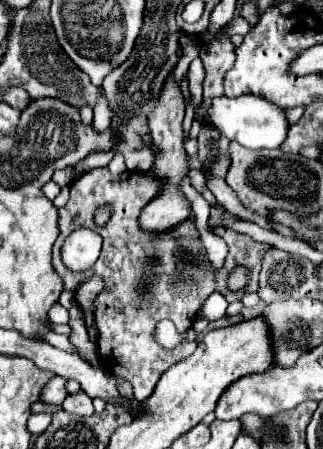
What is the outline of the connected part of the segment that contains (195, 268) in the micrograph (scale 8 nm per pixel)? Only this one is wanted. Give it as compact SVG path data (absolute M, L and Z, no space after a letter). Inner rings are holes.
M94 169L84 173L82 177L78 177L72 185L70 185L70 201L64 209L60 209L60 235L54 243L54 265L58 269L58 275L64 279L64 287L68 291L74 291L82 281L86 281L90 275L100 275L106 283L104 291L98 295L96 299L96 325L98 325L98 351L100 351L100 361L102 367L118 377L124 377L132 383L134 387L134 397L138 401L146 401L152 393L154 387L158 383L158 379L162 377L162 373L166 369L170 369L172 365L176 365L178 361L182 361L184 357L192 355L196 349L196 343L180 343L174 349L164 349L154 333L156 333L156 325L162 319L170 319L178 333L186 333L192 323L196 321L196 311L202 305L202 301L216 289L222 295L228 295L228 301L238 299L244 291L230 291L226 281L228 275L236 269L236 267L246 267L250 273L258 273L260 271L260 257L270 249L270 245L266 243L258 243L254 239L250 239L244 233L234 233L234 231L226 231L226 229L216 229L216 233L220 237L224 237L228 241L230 253L226 257L224 267L214 273L206 261L206 253L204 247L198 239L198 231L194 227L192 217L186 219L184 223L180 223L172 233L164 233L160 235L148 235L142 233L138 227L138 215L140 209L158 193L158 183L154 177L142 175L142 173L124 173L124 175L110 175L108 169ZM102 203L112 203L114 207L114 215L110 219L110 223L100 229L94 225L92 217L94 217L94 209ZM80 229L92 229L98 235L102 235L104 239L104 247L102 247L102 255L96 261L96 265L88 271L80 271L74 273L70 271L64 263L62 263L62 243L64 239ZM230 237L238 237L238 241L230 241ZM148 259L158 259L158 267L156 277L152 281L152 291L150 291L150 301L146 305L142 305L144 309L140 309L136 303L136 295L134 295L134 285L140 281L142 271L144 271L144 263Z

